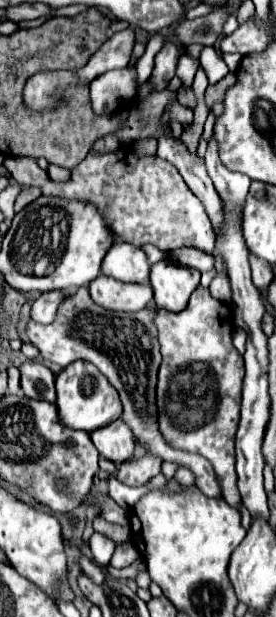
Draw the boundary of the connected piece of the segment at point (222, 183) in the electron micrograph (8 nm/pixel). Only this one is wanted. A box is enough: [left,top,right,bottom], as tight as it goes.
[206,134,250,206]

